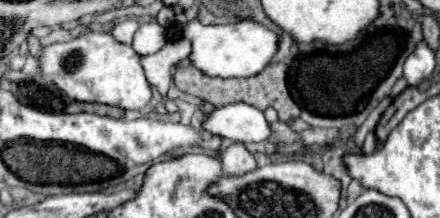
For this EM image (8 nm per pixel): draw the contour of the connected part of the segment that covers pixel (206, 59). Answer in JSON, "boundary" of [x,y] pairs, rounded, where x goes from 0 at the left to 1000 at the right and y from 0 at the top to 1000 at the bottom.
{"boundary":[[[450,92],[427,101],[418,138],[418,174],[436,193],[432,284],[441,312],[464,330],[468,349],[495,349],[495,358],[564,358],[600,321],[600,303],[614,294],[618,257],[632,220],[632,174],[618,138],[600,128],[586,101],[550,92],[532,110],[459,110]]]}

